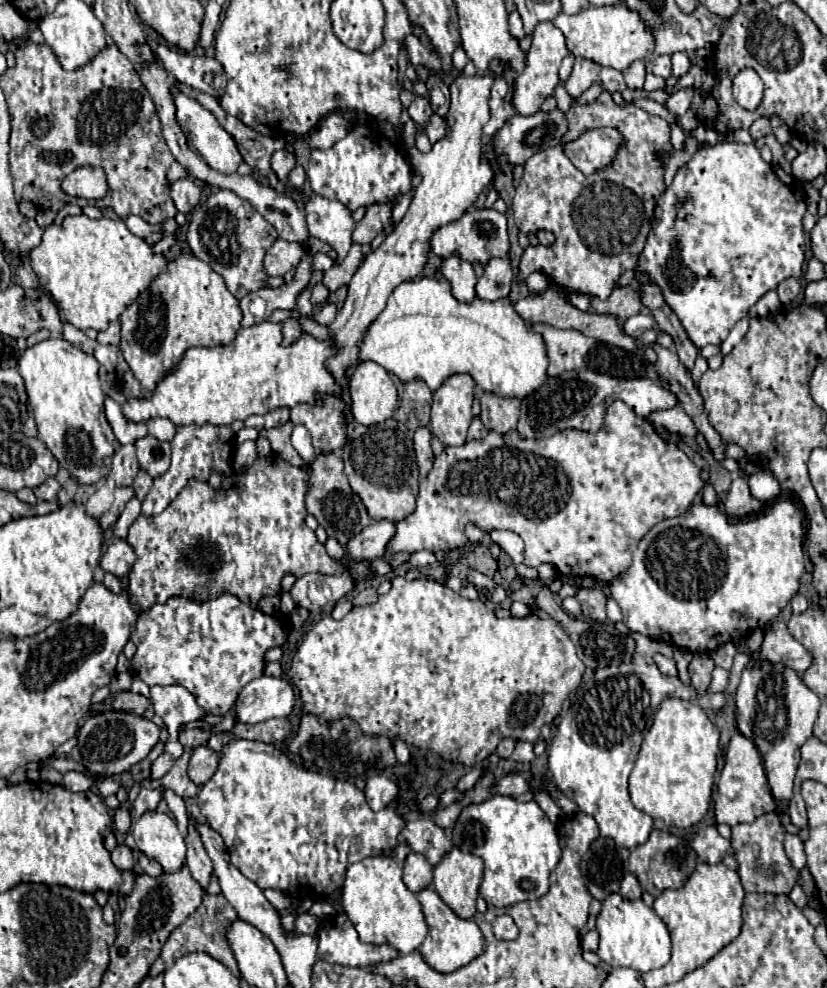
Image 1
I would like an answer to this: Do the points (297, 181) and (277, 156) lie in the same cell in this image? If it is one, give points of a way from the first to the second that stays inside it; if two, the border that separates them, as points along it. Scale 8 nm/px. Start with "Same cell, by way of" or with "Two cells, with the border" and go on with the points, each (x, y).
Two cells, with the border (286, 183), (290, 171), (292, 171), (292, 169), (297, 165)

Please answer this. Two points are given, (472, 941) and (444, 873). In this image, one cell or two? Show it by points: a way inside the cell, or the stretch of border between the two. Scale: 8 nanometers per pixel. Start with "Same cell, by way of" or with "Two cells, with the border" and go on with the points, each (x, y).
Two cells, with the border (432, 887), (440, 895), (442, 901), (458, 917), (473, 919)

